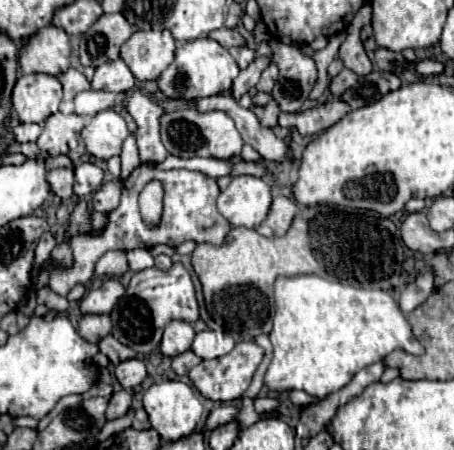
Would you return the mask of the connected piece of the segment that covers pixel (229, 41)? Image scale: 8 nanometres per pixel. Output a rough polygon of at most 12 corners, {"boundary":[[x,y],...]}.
{"boundary":[[216,29],[208,37],[224,45],[248,45],[236,29]]}

